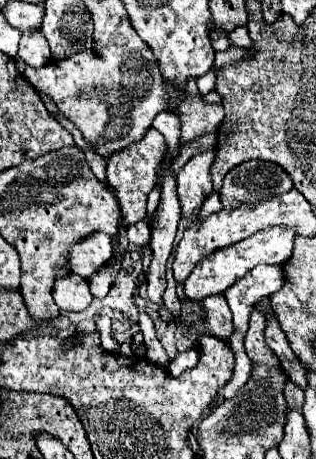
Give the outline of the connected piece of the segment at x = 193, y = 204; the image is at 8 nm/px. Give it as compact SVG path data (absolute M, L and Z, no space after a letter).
M213 151L197 153L177 175L177 197L181 203L181 215L193 217L203 201L211 195L213 185L209 177L209 167L213 163Z

